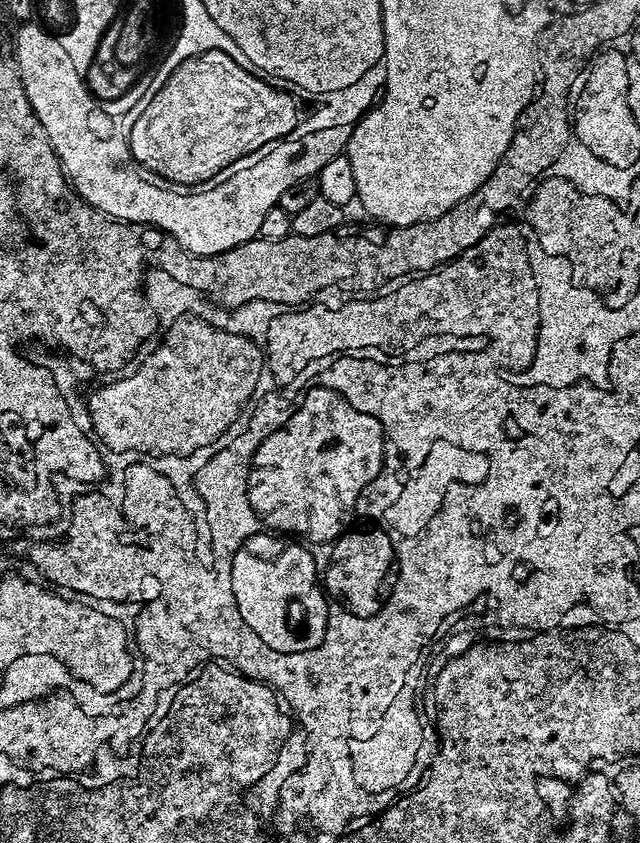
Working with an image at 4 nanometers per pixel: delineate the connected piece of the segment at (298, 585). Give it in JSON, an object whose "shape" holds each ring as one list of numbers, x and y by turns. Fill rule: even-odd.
{"shape":[[250,530,240,539,236,557,230,562,230,578,236,586,238,610,252,612,252,616,256,616,256,608,252,608,252,604,256,604,256,600,264,600,264,608,268,608,268,620,288,620,288,632,296,632,296,600,312,600,312,641,320,644,324,635,318,629,326,615,326,592,323,587,318,586,318,576,316,580,316,560,308,556,309,541,303,538,278,538,277,533,271,530,256,531]]}

